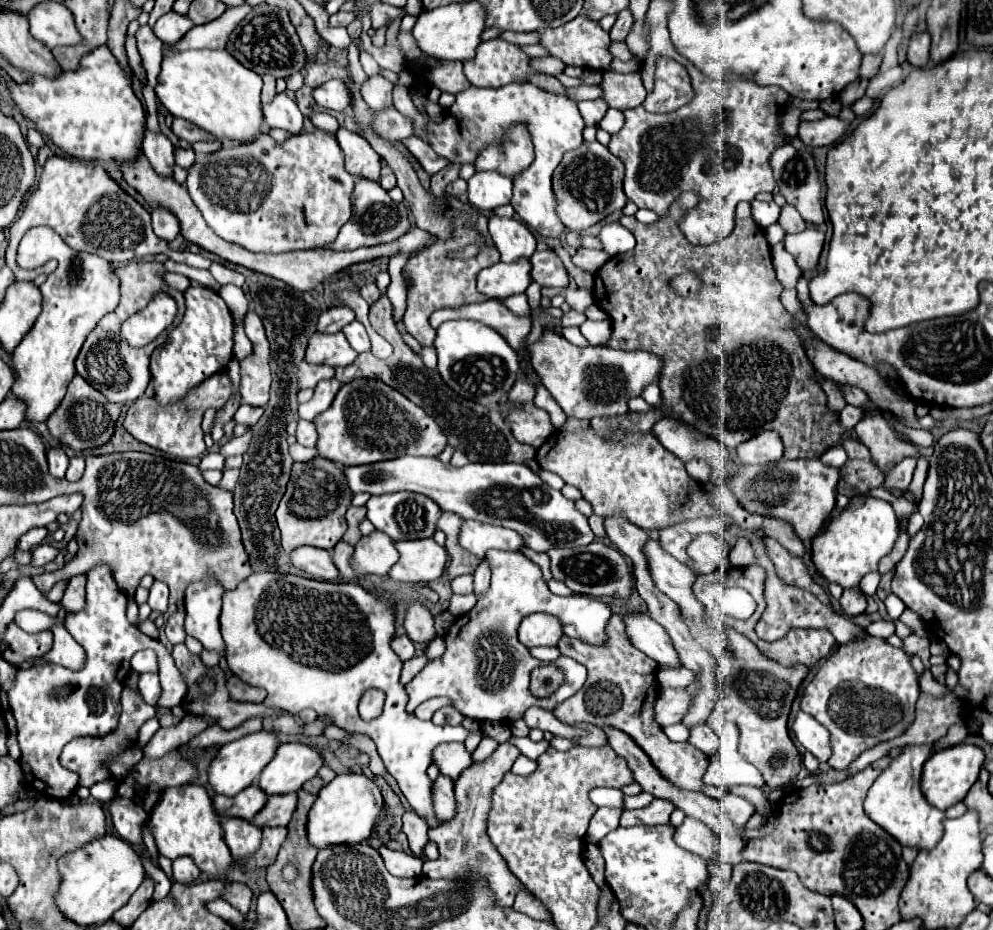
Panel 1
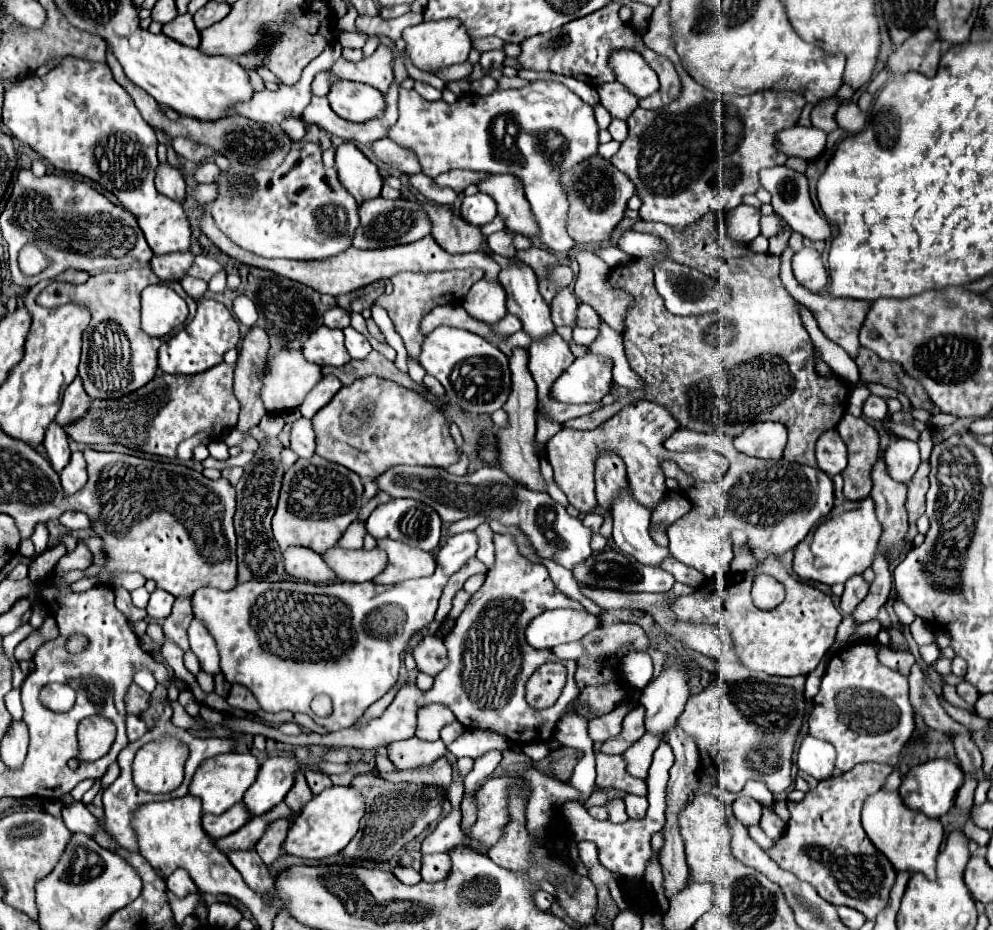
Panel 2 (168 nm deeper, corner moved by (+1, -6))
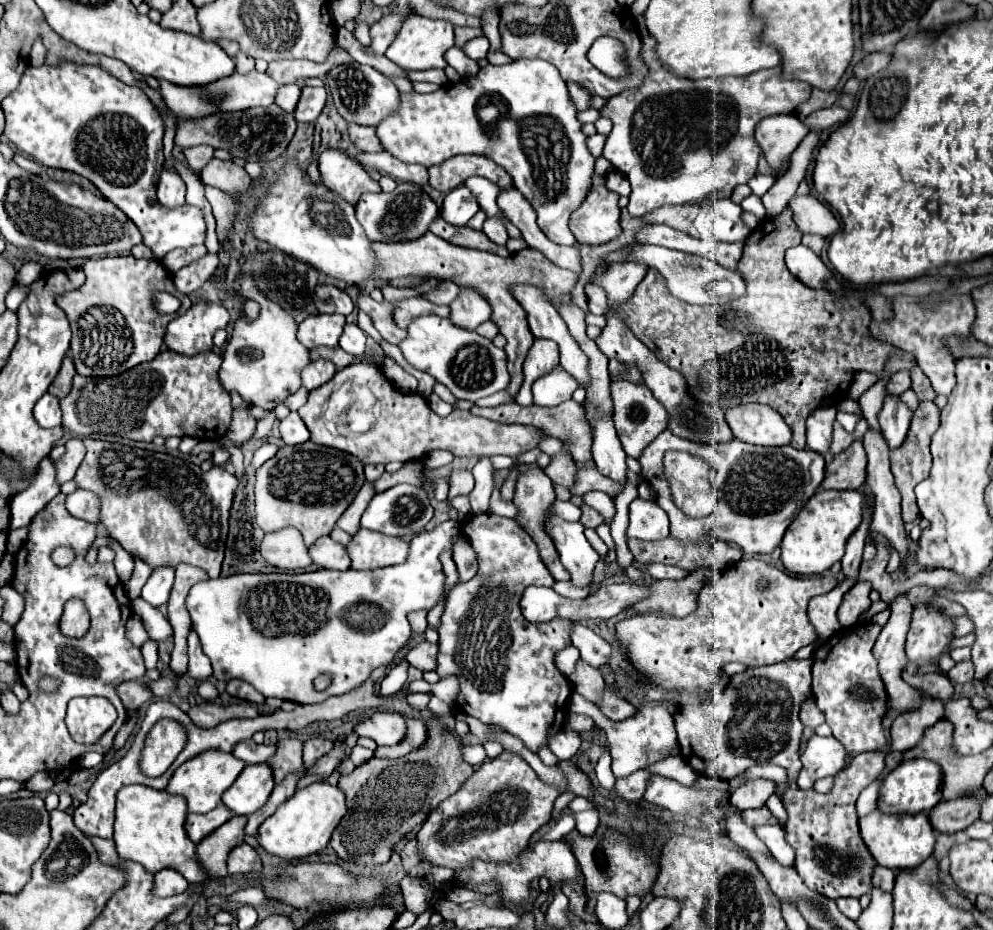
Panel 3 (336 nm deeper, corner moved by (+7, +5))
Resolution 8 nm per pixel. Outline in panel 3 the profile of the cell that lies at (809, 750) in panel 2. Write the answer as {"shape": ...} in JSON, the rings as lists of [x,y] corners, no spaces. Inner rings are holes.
{"shape":[[[813,734],[807,740],[805,752],[801,754],[803,770],[797,780],[799,788],[807,790],[817,780],[821,780],[825,776],[835,776],[845,766],[845,758],[847,758],[847,752],[837,738],[833,738],[833,736],[823,738],[823,736]]]}

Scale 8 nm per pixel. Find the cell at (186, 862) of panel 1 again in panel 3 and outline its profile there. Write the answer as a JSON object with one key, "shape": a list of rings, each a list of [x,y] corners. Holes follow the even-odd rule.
{"shape":[[[165,868],[155,874],[153,892],[157,892],[157,896],[161,896],[161,898],[167,898],[167,896],[175,896],[175,894],[185,892],[187,886],[189,886],[189,882],[179,872],[175,872],[173,868]]]}

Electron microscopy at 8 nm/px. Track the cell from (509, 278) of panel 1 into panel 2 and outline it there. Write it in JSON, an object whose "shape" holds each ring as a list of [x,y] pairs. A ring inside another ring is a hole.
{"shape":[[[481,279],[469,289],[461,305],[473,319],[495,325],[507,313],[505,301],[507,301],[507,295],[497,281]]]}

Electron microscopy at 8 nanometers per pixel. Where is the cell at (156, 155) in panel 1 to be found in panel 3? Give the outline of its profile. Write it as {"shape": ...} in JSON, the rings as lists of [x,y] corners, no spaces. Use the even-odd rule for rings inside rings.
{"shape":[[[163,168],[157,184],[157,198],[165,206],[181,206],[185,204],[185,182],[175,170]]]}

